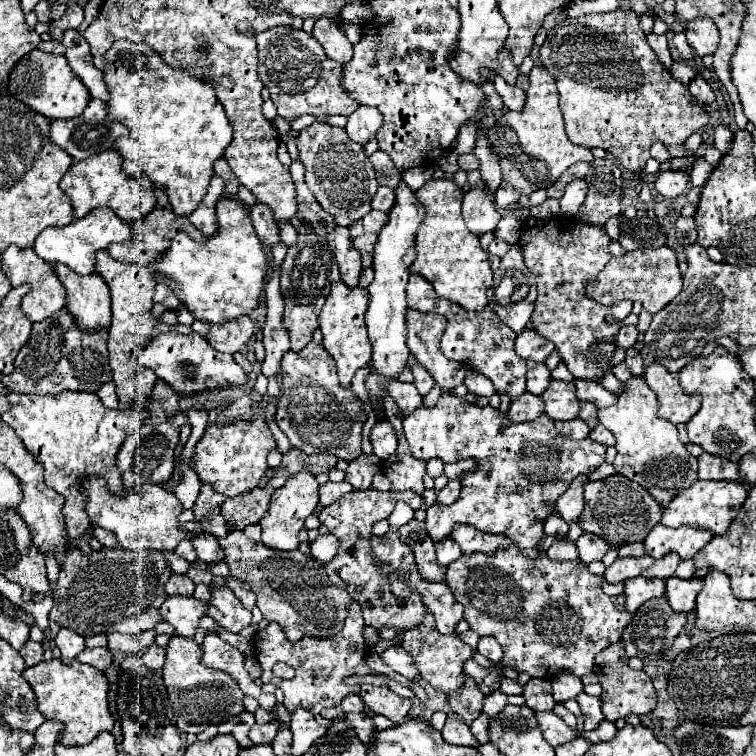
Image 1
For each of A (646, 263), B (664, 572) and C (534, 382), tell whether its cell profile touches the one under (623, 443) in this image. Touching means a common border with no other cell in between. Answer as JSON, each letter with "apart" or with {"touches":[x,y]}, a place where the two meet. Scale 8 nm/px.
{"A":"apart","B":"apart","C":"apart"}

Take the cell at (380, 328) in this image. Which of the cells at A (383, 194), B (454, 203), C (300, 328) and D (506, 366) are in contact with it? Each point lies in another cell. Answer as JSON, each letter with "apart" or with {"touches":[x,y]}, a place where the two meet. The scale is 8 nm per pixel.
{"A":{"touches":[394,201]},"B":{"touches":[417,229]},"C":"apart","D":{"touches":[406,292]}}

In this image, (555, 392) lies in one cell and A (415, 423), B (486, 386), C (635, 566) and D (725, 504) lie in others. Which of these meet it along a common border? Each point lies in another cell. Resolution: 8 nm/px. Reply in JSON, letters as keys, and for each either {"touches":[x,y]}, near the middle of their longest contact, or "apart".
{"A":{"touches":[548,416]},"B":"apart","C":"apart","D":"apart"}

